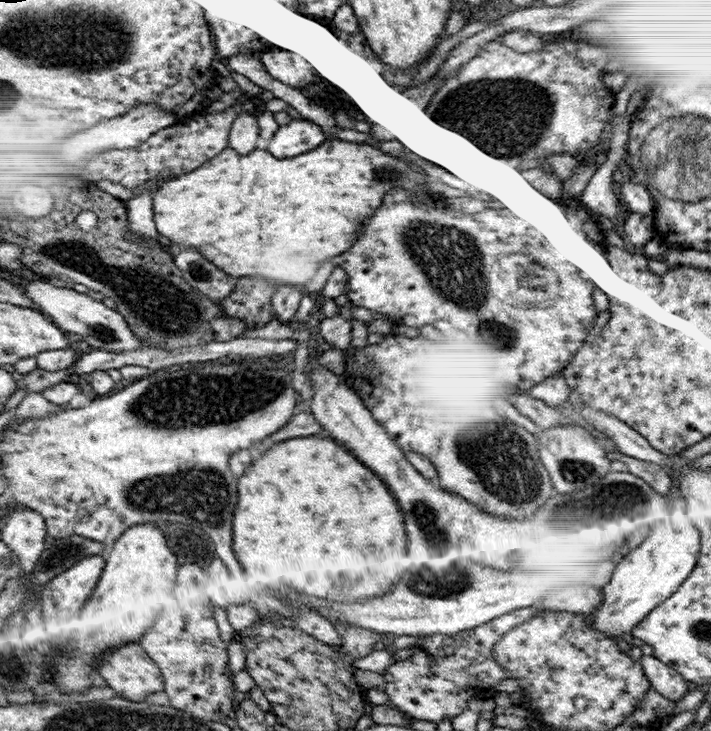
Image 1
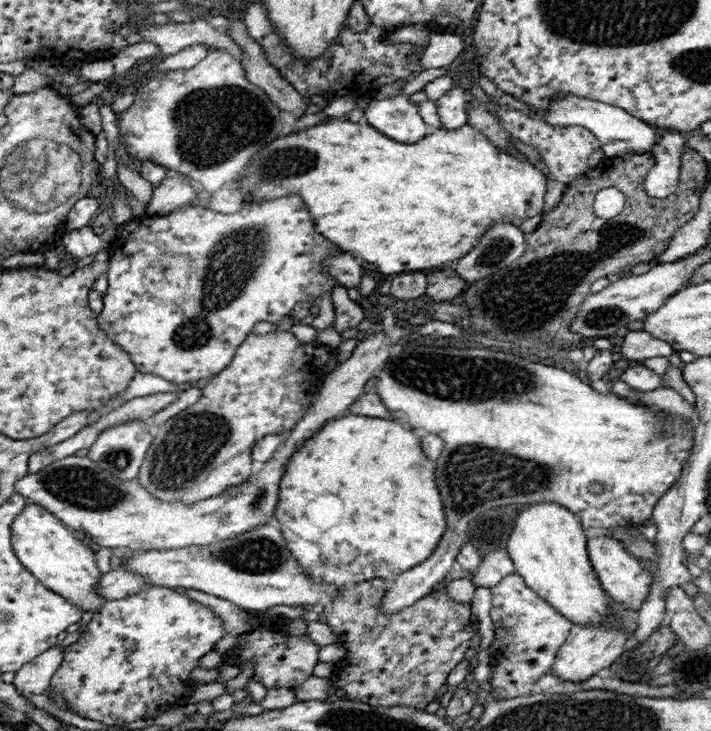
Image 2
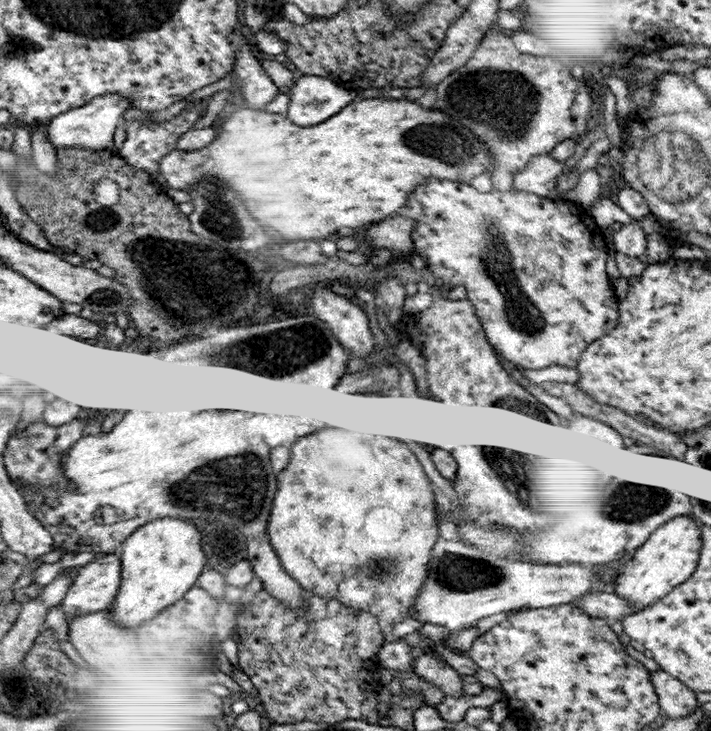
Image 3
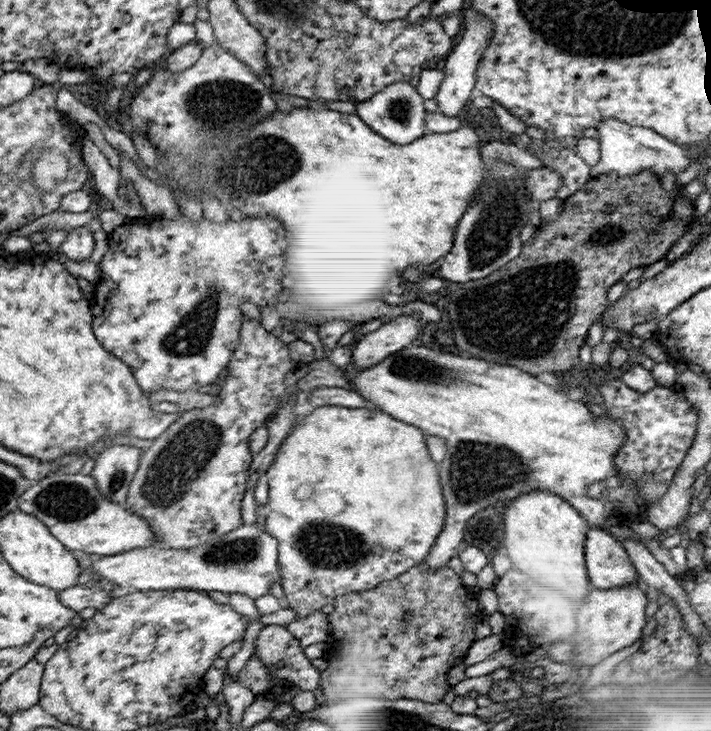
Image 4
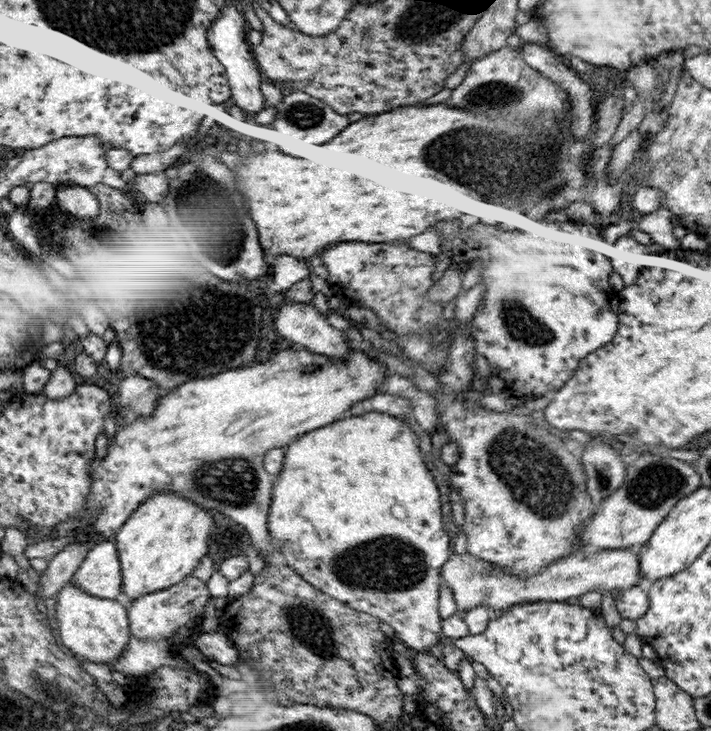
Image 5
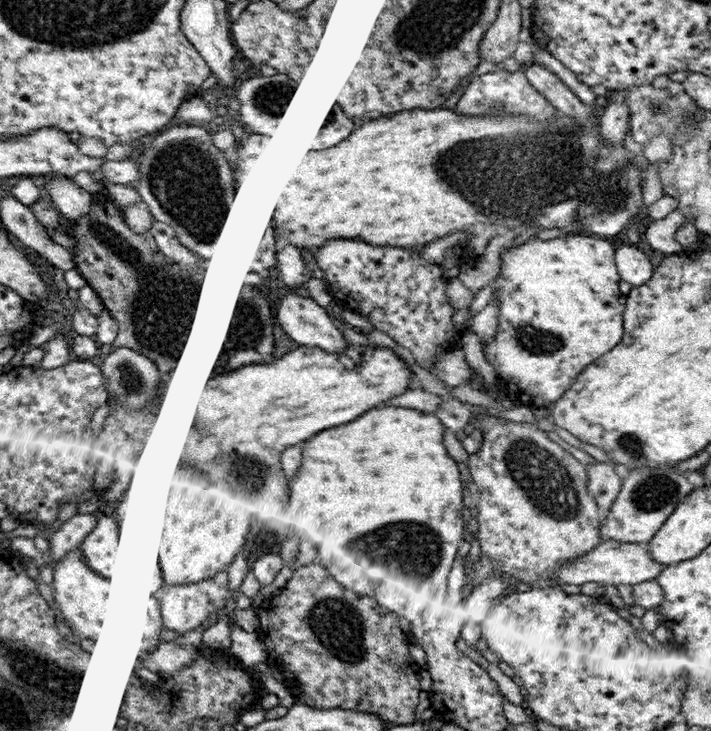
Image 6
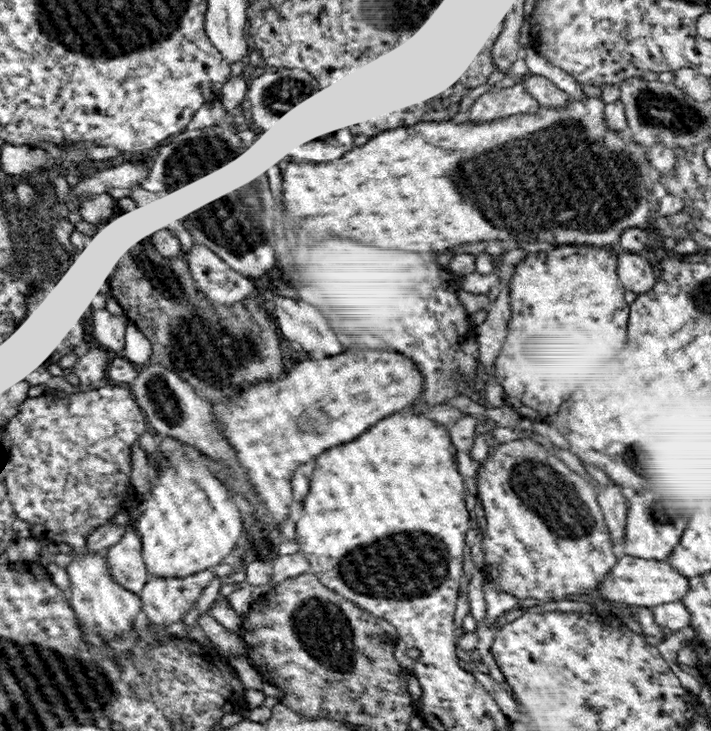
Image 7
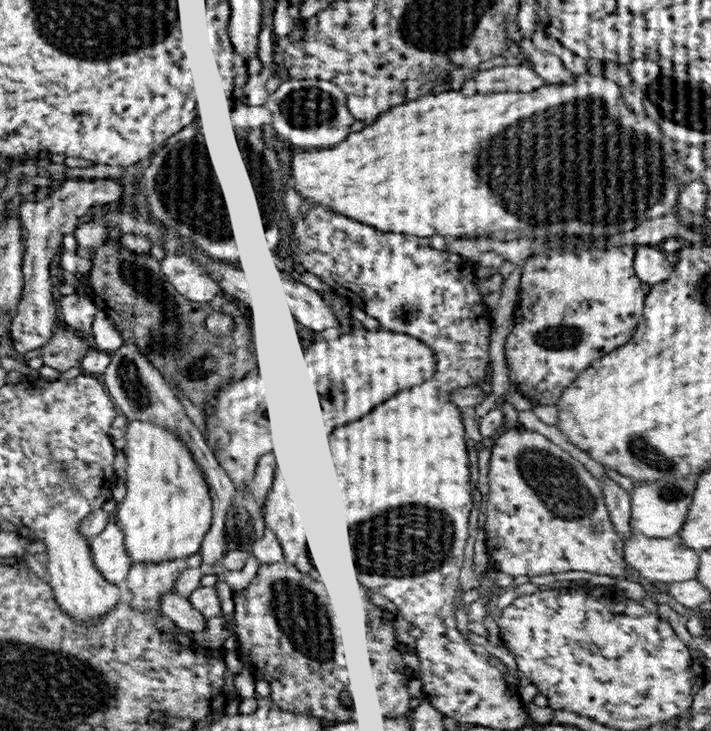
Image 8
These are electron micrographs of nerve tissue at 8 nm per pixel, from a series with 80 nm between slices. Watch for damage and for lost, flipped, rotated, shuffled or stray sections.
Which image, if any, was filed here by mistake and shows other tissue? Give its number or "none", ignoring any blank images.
none

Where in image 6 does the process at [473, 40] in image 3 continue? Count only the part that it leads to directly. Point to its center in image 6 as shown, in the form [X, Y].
[502, 40]

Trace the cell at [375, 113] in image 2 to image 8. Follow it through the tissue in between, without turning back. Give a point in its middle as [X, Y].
[311, 114]

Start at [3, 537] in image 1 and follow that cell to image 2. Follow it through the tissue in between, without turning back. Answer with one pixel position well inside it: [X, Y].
[685, 502]

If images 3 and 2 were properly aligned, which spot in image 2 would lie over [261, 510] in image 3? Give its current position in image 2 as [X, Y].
[447, 500]

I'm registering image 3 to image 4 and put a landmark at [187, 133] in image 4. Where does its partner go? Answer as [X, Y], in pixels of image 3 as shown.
[527, 120]

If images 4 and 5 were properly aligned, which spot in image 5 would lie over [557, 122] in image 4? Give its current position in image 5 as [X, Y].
[149, 130]

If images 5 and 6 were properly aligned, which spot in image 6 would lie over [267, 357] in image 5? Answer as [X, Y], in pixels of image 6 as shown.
[278, 354]

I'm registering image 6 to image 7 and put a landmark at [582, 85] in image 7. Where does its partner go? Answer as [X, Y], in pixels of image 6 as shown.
[586, 81]

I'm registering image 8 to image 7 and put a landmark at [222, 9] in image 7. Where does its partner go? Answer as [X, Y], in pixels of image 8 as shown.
[240, 13]

